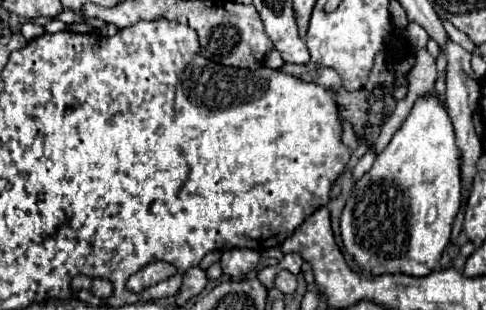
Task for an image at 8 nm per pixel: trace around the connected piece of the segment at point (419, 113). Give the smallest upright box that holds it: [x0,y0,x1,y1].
[342,93,460,277]

